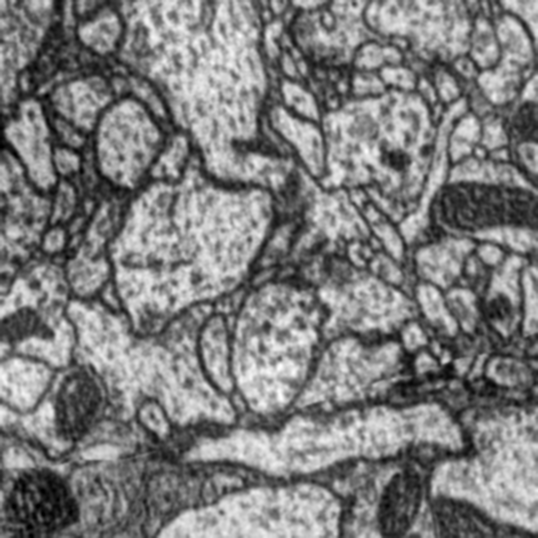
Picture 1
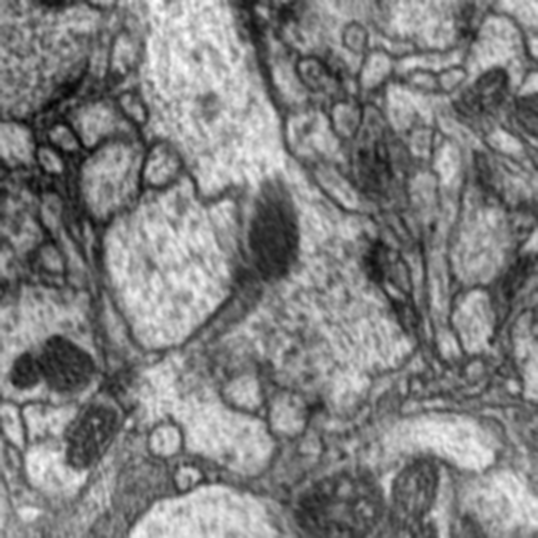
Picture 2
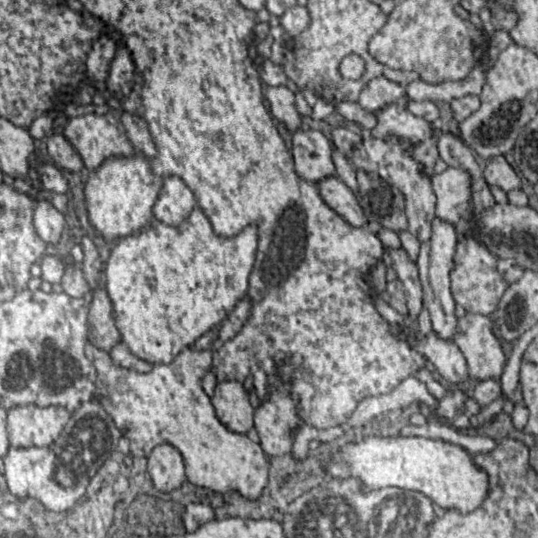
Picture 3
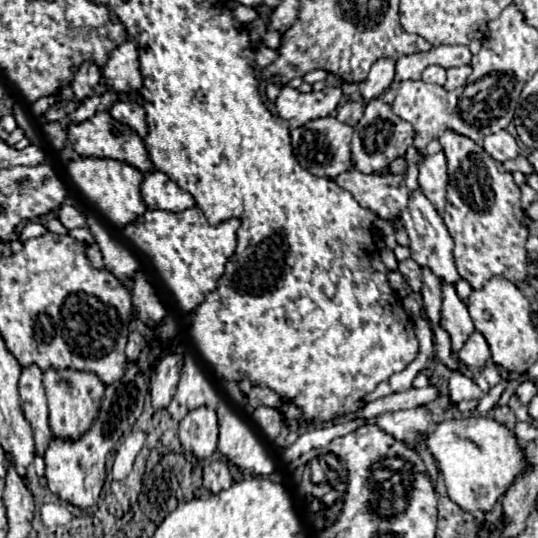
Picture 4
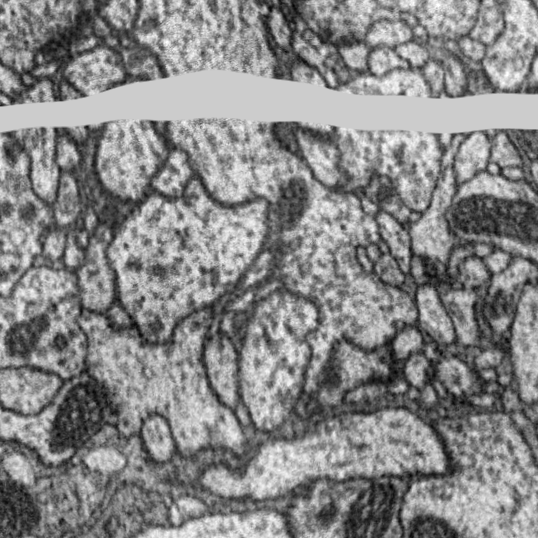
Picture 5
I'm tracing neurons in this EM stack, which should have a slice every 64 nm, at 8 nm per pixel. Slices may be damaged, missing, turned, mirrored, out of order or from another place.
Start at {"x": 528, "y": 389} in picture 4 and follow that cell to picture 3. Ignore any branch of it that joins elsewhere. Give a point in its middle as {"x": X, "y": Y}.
{"x": 520, "y": 414}

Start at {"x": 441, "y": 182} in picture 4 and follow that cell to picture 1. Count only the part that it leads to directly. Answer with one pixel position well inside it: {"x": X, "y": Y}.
{"x": 465, "y": 138}

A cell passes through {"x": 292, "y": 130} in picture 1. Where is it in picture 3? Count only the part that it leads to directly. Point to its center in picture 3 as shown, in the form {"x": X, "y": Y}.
{"x": 337, "y": 195}

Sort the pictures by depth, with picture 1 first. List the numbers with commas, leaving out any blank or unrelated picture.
1, 5, 3, 2, 4

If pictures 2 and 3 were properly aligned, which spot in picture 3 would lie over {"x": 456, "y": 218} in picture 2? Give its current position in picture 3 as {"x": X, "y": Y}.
{"x": 451, "y": 250}

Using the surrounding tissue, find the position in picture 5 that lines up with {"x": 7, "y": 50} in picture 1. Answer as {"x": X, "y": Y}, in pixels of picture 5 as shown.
{"x": 26, "y": 23}

